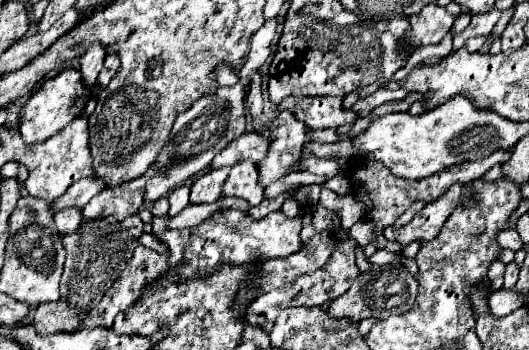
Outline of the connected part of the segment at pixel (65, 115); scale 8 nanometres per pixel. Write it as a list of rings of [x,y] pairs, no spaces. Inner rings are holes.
[[[65,69],[59,75],[45,79],[43,85],[21,107],[17,127],[19,127],[23,141],[25,143],[37,143],[37,141],[45,141],[47,137],[55,135],[59,129],[69,125],[79,115],[79,111],[85,107],[85,101],[89,99],[89,95],[95,93],[95,91],[97,91],[97,85],[93,89],[85,89],[81,85],[81,75],[79,75],[77,69]],[[73,105],[75,105],[75,109],[71,109]]]

